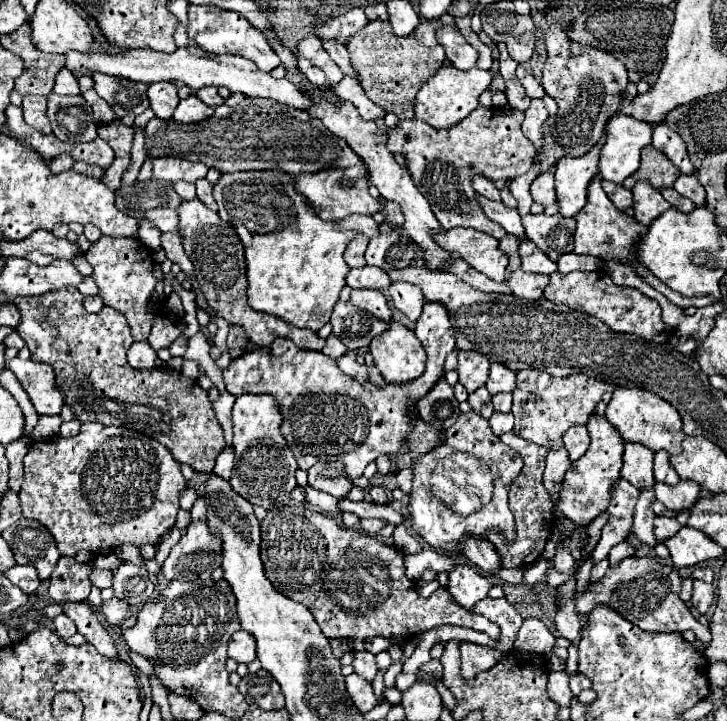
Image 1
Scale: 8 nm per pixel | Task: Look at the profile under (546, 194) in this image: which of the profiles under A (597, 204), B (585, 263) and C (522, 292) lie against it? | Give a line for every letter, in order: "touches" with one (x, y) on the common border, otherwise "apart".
A: apart
B: apart
C: apart

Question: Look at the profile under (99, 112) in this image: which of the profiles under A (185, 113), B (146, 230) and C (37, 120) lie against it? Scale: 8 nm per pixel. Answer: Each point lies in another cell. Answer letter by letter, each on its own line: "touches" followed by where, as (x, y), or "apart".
A: apart
B: apart
C: apart

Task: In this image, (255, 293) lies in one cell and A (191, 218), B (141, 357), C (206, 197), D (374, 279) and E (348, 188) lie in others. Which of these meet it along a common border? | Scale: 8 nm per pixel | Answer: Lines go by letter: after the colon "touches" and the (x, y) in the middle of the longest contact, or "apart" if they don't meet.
A: touches (247, 282)
B: apart
C: touches (214, 198)
D: touches (346, 276)
E: touches (311, 204)

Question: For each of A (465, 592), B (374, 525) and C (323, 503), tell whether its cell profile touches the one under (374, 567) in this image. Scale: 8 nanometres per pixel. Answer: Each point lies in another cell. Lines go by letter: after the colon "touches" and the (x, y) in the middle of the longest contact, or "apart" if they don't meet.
A: touches (462, 606)
B: touches (366, 532)
C: touches (322, 512)

